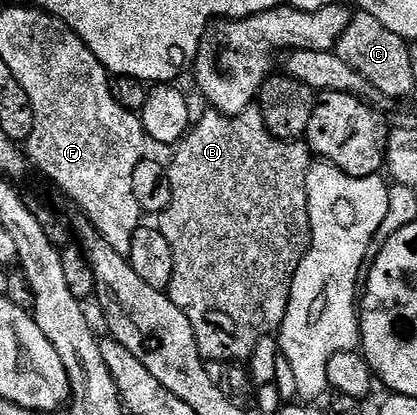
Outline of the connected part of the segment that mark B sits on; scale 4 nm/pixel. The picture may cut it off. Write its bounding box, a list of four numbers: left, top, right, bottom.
[161,107,313,362]

